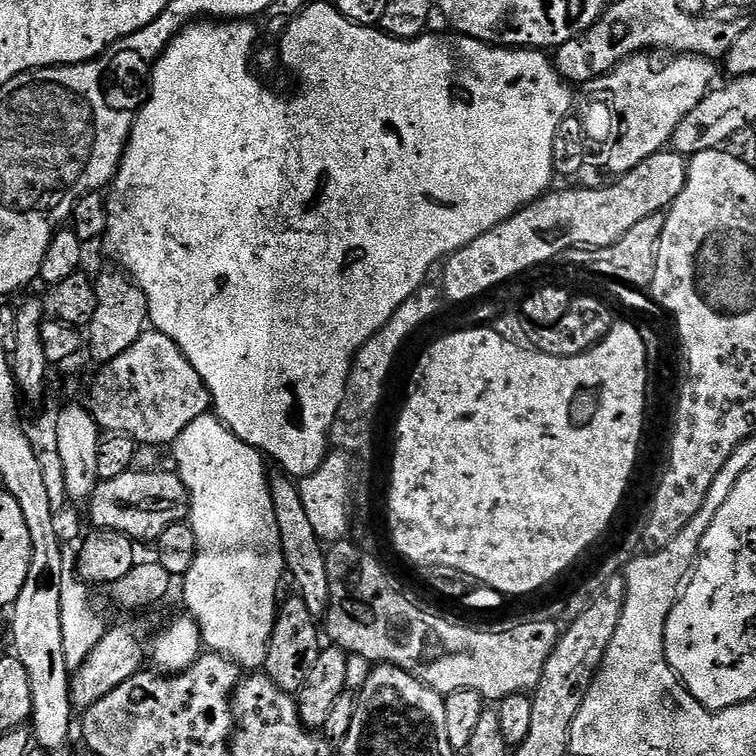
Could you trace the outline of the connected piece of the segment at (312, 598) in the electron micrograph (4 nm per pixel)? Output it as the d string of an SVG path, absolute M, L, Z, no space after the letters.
M279 474L269 479L271 490L271 502L274 503L274 514L278 526L278 532L282 542L284 565L289 577L293 578L297 593L303 598L306 608L312 617L317 620L323 619L328 612L329 600L333 595L333 585L329 578L328 559L325 547L318 539L311 523L307 520L306 510L303 509L300 489L295 481Z

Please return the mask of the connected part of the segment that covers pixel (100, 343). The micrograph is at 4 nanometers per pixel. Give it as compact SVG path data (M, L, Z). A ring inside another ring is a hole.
M108 268L100 277L95 277L96 309L94 318L86 326L86 352L89 352L100 366L118 358L122 350L130 350L130 346L138 342L138 338L150 324L146 294L142 294L129 273L116 268Z

